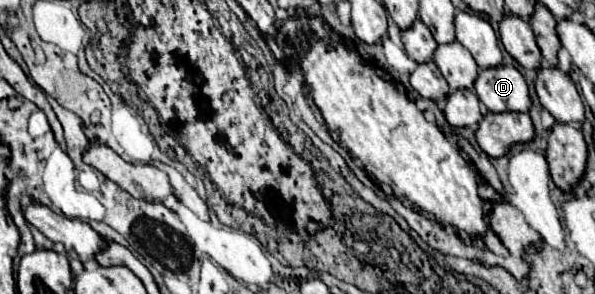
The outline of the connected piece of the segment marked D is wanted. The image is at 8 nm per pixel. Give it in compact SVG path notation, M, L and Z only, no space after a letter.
M508 64L478 70L474 90L480 102L494 112L502 110L528 112L532 104L524 76L514 66Z

